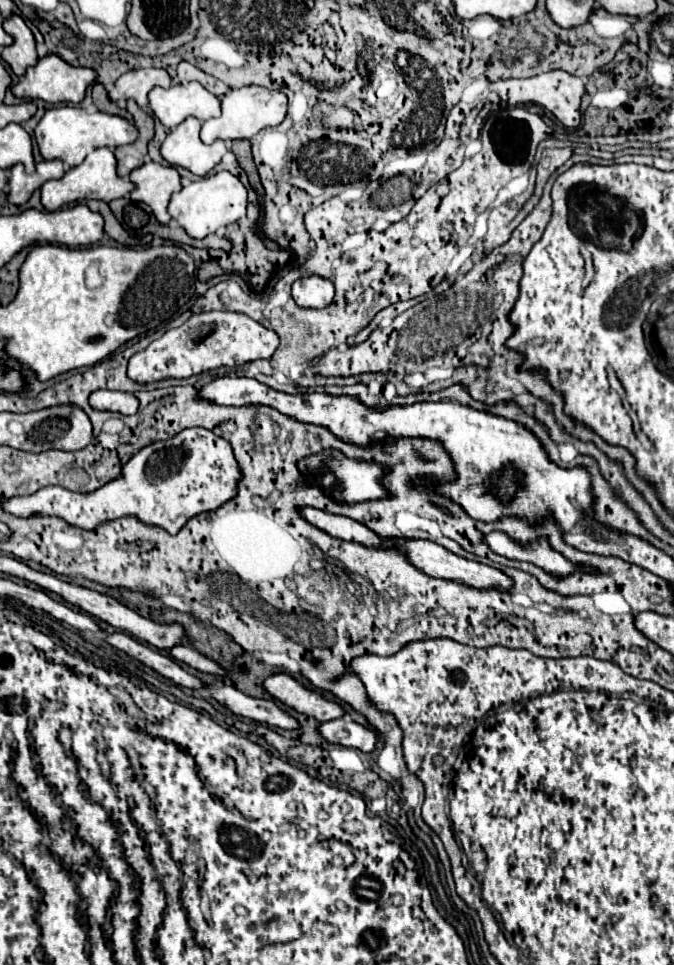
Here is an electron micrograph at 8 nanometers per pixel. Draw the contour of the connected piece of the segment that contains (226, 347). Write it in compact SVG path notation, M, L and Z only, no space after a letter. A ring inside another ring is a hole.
M202 312L194 314L180 328L168 330L162 338L154 340L148 348L134 354L128 364L128 376L136 382L156 382L162 378L188 378L192 374L202 374L220 366L242 366L258 358L270 358L278 348L278 336L266 330L252 318L236 312ZM202 324L212 324L212 330L194 342L194 330Z

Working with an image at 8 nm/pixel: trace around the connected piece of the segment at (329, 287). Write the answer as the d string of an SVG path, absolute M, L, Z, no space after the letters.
M304 276L294 282L292 298L304 308L326 308L334 298L334 282L322 276Z

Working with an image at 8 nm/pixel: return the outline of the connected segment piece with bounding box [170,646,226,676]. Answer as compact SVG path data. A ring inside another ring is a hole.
M176 646L176 648L172 648L172 650L170 650L170 654L172 654L178 662L184 662L184 664L188 664L188 666L192 666L192 668L200 670L200 672L220 674L220 676L224 676L224 674L226 674L222 666L218 666L214 660L206 658L204 654L196 652L196 650L194 650L194 648L190 648L190 646Z

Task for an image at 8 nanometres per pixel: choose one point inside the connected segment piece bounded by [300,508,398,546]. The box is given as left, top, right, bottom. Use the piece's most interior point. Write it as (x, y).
(338, 526)

